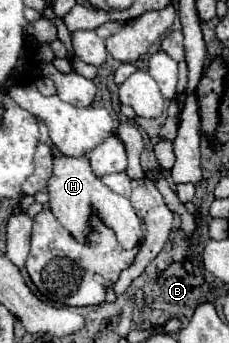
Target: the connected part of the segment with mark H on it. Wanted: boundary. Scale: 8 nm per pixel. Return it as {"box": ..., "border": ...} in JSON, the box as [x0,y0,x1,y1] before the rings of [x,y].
{"box":[49,154,143,248],"border":[[[57,154],[55,162],[53,162],[53,174],[49,178],[49,208],[51,212],[57,216],[57,220],[79,240],[83,242],[87,238],[89,232],[89,218],[91,218],[91,210],[95,208],[95,212],[99,214],[99,218],[103,220],[103,224],[107,224],[109,228],[115,230],[117,240],[123,248],[133,248],[137,242],[143,240],[143,230],[141,230],[141,220],[137,218],[129,198],[115,194],[109,186],[105,186],[91,170],[91,164],[87,162],[87,156],[63,156]]]}

